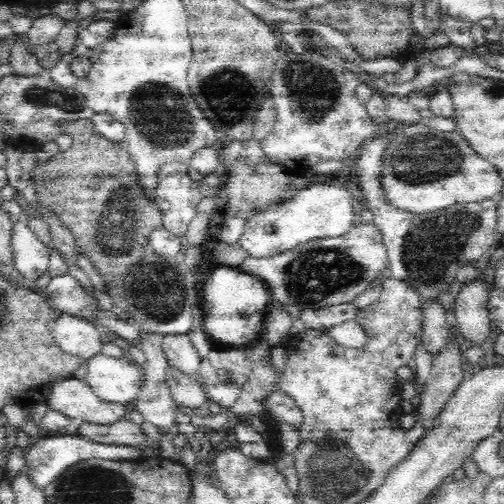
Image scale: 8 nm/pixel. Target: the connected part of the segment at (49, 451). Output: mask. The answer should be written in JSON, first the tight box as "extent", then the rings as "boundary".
{"extent":[25,435,142,489],"boundary":[[[65,435],[65,436],[42,436],[40,440],[31,448],[25,449],[25,459],[28,469],[30,469],[30,476],[32,481],[38,485],[38,487],[44,489],[47,485],[57,477],[60,476],[69,466],[75,465],[78,461],[85,461],[91,458],[103,458],[108,460],[134,460],[142,450],[139,448],[132,448],[131,446],[112,446],[96,444],[80,438],[77,435]]]}

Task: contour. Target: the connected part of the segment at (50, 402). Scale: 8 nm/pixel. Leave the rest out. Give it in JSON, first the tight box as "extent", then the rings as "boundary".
{"extent":[45,377,133,425],"boundary":[[[76,377],[60,382],[52,387],[48,391],[45,403],[48,405],[48,408],[56,409],[66,414],[68,418],[78,418],[78,420],[84,420],[85,423],[97,425],[110,425],[118,422],[118,420],[124,419],[126,414],[133,408],[132,405],[108,402],[100,399],[84,379],[78,380]]]}

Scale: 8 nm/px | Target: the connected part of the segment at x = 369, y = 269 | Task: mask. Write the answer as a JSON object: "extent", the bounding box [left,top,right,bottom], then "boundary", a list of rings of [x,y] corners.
{"extent":[240,219,390,310],"boundary":[[[360,219],[358,224],[352,222],[344,236],[311,240],[275,258],[248,258],[240,270],[256,276],[268,287],[273,304],[296,305],[301,310],[352,303],[382,274],[387,274],[385,280],[390,278],[388,250],[380,229],[374,221]]]}

